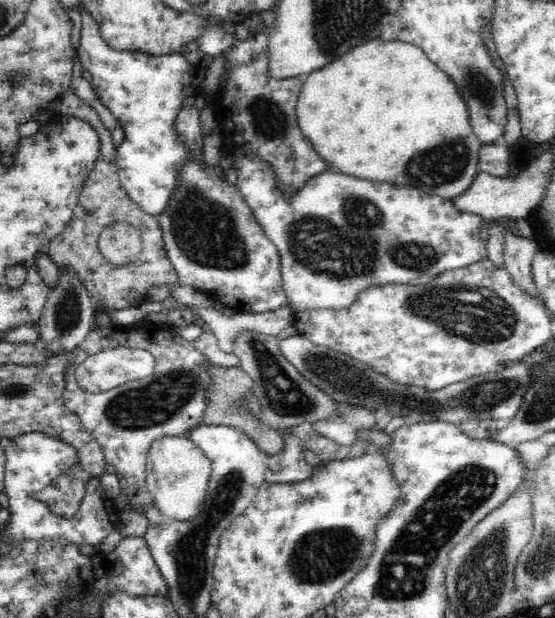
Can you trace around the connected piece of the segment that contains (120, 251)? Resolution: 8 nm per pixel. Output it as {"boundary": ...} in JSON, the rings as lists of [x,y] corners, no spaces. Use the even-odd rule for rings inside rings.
{"boundary":[[[114,222],[98,236],[100,252],[116,266],[131,267],[142,252],[141,232],[127,222]]]}

